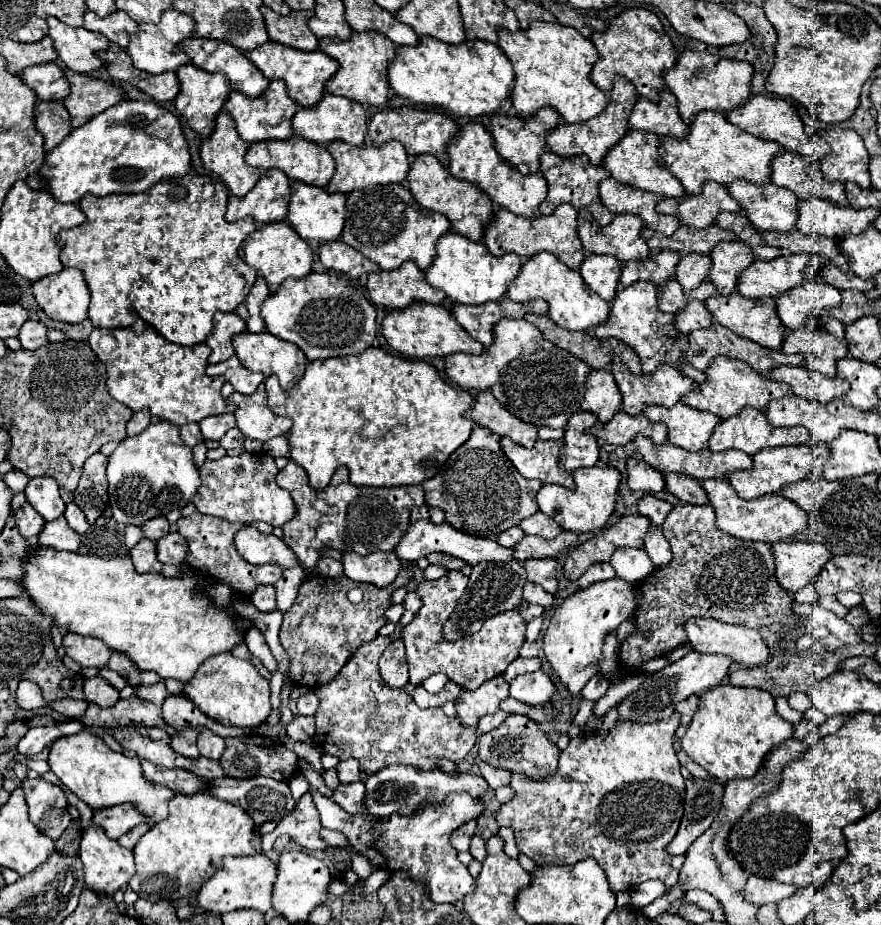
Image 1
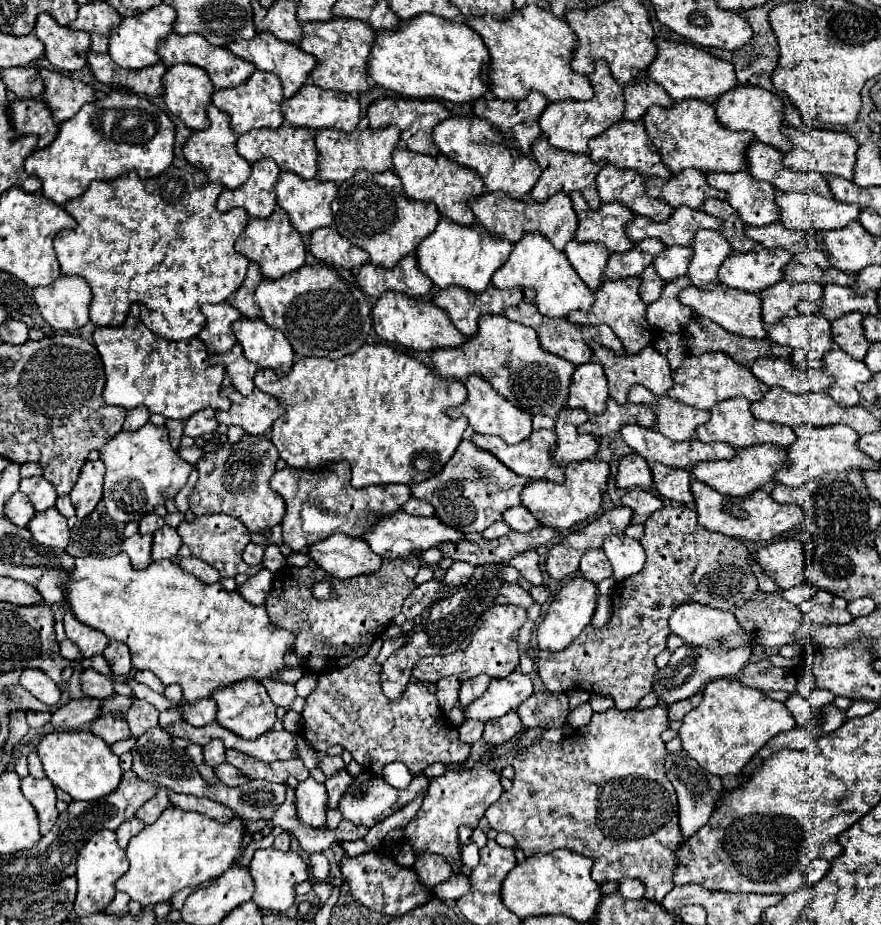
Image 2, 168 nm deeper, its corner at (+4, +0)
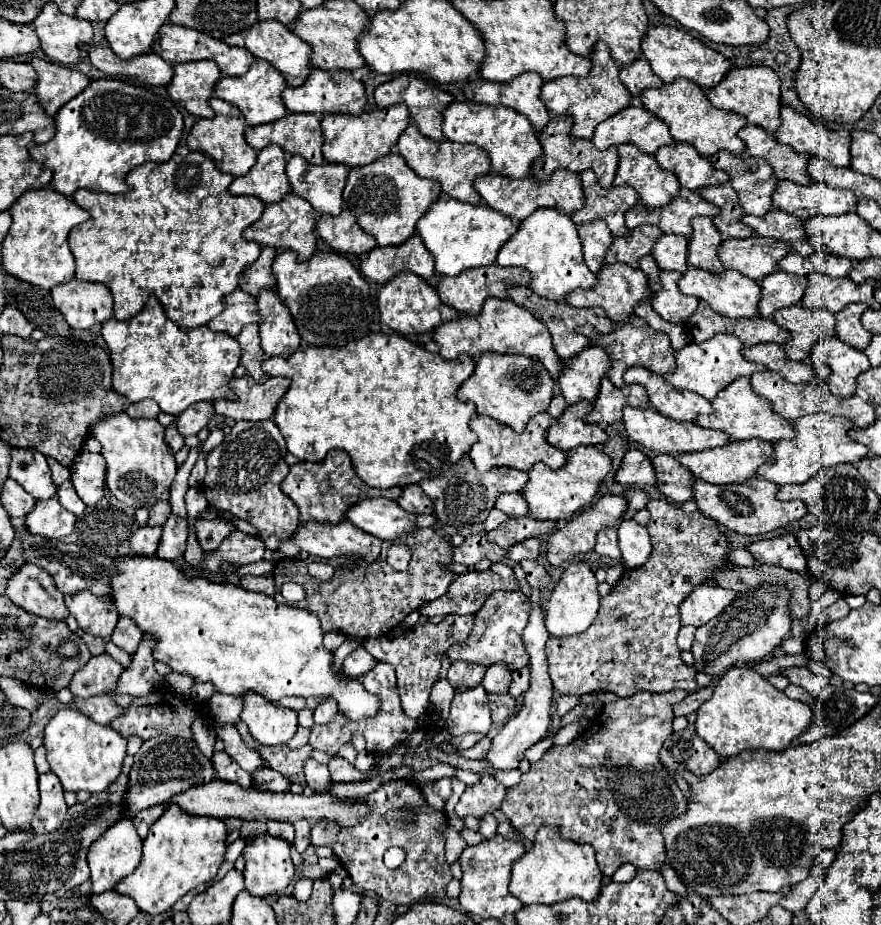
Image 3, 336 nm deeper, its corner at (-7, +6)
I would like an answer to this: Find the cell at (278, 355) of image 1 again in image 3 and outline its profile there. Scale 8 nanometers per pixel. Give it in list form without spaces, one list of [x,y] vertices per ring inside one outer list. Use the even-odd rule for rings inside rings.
[[[275,289],[261,291],[259,299],[259,313],[261,313],[261,323],[259,323],[259,333],[261,333],[261,347],[265,355],[273,357],[289,357],[295,353],[295,349],[301,343],[301,337],[295,329],[295,323],[291,319],[291,313],[279,299]]]

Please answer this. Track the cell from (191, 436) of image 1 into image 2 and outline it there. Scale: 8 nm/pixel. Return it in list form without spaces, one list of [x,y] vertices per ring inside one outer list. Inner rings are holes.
[[[168,419],[168,421],[166,421],[166,427],[168,427],[168,431],[170,431],[170,443],[172,443],[172,447],[178,449],[178,447],[180,447],[180,439],[184,437],[184,423],[182,423],[182,421],[172,421],[172,419]]]

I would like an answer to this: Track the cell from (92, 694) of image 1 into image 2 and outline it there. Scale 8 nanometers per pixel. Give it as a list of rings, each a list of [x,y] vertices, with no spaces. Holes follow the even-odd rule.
[[[86,669],[80,677],[80,683],[82,683],[82,693],[90,699],[108,699],[114,695],[112,681],[94,669]]]

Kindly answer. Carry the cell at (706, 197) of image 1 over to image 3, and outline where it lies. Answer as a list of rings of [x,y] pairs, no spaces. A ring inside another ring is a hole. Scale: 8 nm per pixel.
[[[675,143],[671,147],[661,147],[655,153],[655,159],[675,159],[673,173],[677,175],[681,187],[687,187],[691,191],[697,191],[699,187],[709,187],[709,185],[719,185],[719,183],[729,181],[729,177],[725,177],[723,171],[717,171],[715,167],[711,167],[709,159],[701,157],[687,143]]]

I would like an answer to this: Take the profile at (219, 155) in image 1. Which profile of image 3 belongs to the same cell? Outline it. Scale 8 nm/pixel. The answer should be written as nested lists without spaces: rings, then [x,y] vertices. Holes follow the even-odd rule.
[[[213,97],[209,101],[209,105],[215,111],[215,117],[213,119],[199,119],[191,127],[191,131],[187,135],[187,147],[193,149],[193,151],[205,153],[209,159],[213,159],[215,167],[219,171],[223,171],[223,173],[231,173],[235,177],[247,175],[247,171],[257,161],[257,151],[253,147],[249,147],[247,141],[245,141],[247,123],[243,119],[243,113],[235,105],[231,105],[231,103],[223,101],[223,99],[217,99],[217,97]]]

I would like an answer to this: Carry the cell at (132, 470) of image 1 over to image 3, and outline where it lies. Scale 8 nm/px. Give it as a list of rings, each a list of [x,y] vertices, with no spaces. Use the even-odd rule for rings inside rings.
[[[123,411],[105,415],[93,423],[89,437],[95,437],[103,445],[101,455],[107,461],[105,483],[119,501],[135,509],[151,507],[161,493],[171,487],[175,479],[175,457],[167,449],[165,429],[157,423],[157,419],[131,419]]]

